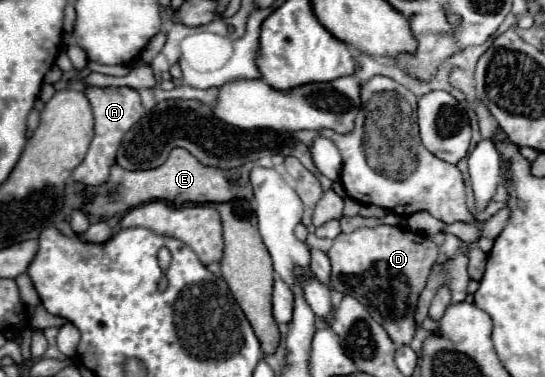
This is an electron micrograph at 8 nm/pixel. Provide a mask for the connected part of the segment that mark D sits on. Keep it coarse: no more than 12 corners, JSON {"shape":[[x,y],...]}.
{"shape":[[402,227],[340,233],[330,287],[354,295],[396,347],[438,245]]}

